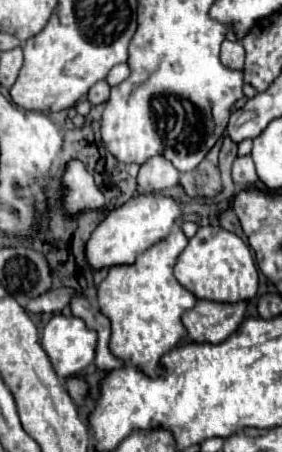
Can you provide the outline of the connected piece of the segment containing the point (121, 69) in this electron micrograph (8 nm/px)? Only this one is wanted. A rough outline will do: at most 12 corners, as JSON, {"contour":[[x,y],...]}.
{"contour":[[117,64],[107,74],[107,84],[117,86],[129,76],[127,64]]}

